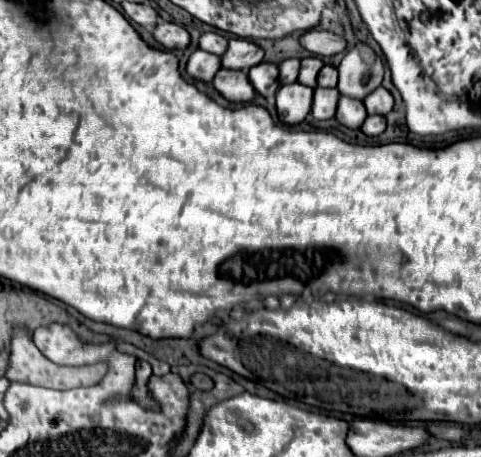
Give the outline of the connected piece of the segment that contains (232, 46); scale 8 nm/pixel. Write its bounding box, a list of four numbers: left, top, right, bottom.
[221,38,263,70]

